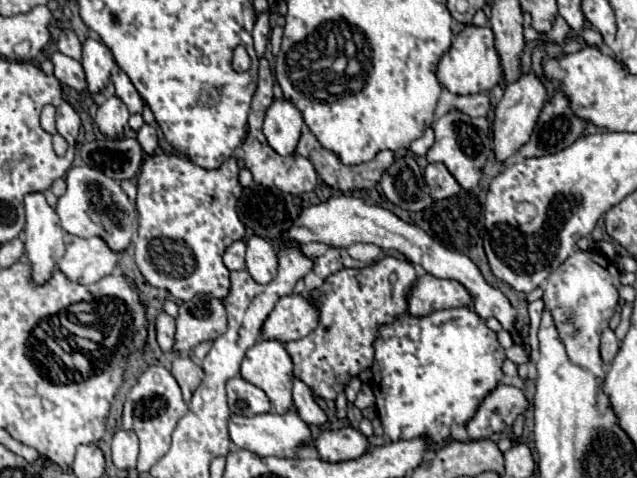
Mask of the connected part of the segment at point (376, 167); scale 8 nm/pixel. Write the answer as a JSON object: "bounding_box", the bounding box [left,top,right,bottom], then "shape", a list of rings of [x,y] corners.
{"bounding_box":[294,131,394,191],"shape":[[[310,131],[302,133],[294,155],[306,157],[314,165],[314,169],[322,177],[322,181],[328,187],[338,189],[338,191],[372,189],[380,181],[382,173],[386,173],[388,167],[394,163],[392,151],[380,151],[380,155],[376,155],[376,159],[372,159],[368,163],[360,163],[354,167],[342,165],[340,159],[336,159],[336,155],[332,155],[330,151],[324,151],[324,147],[320,147],[318,139]]]}

